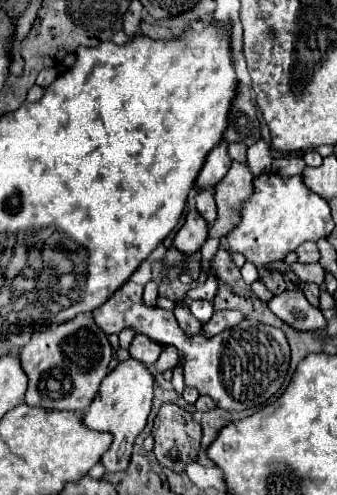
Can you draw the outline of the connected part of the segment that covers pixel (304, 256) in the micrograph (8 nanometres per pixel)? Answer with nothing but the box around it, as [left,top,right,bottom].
[296,243,318,263]

